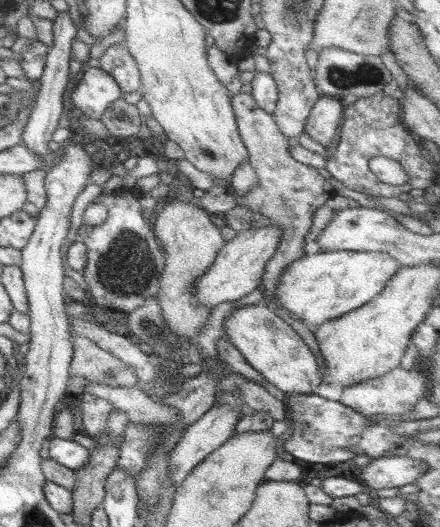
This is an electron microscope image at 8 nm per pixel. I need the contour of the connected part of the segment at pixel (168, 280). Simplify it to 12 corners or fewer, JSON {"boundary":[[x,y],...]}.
{"boundary":[[161,201],[155,298],[166,328],[196,344],[212,309],[191,286],[226,241],[210,214]]}

